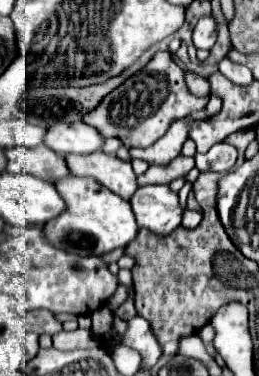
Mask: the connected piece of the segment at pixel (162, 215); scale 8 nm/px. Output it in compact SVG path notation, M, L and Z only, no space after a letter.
M168 185L140 187L130 199L138 227L146 227L154 235L168 235L182 221L178 195Z

